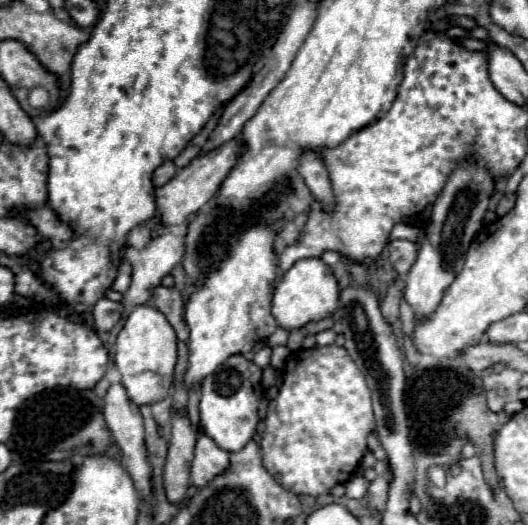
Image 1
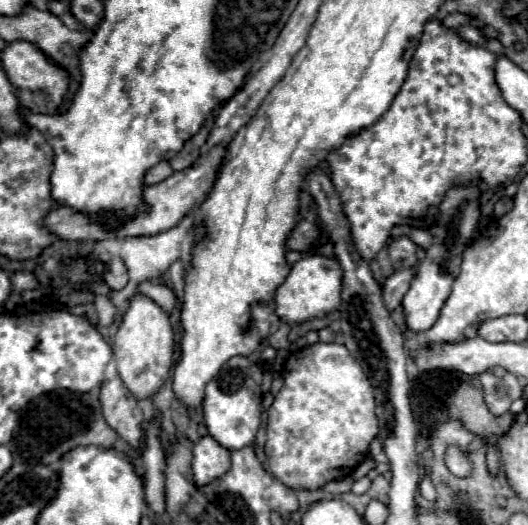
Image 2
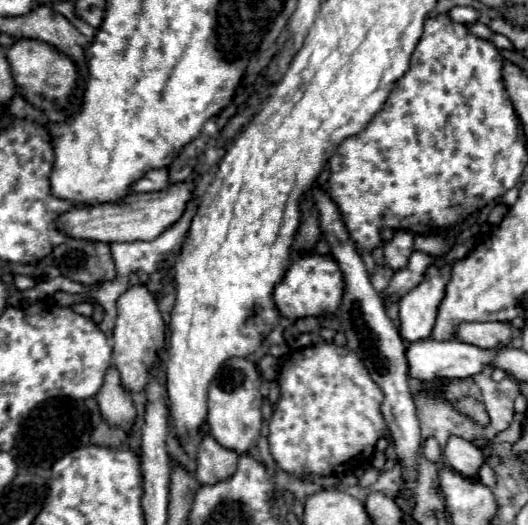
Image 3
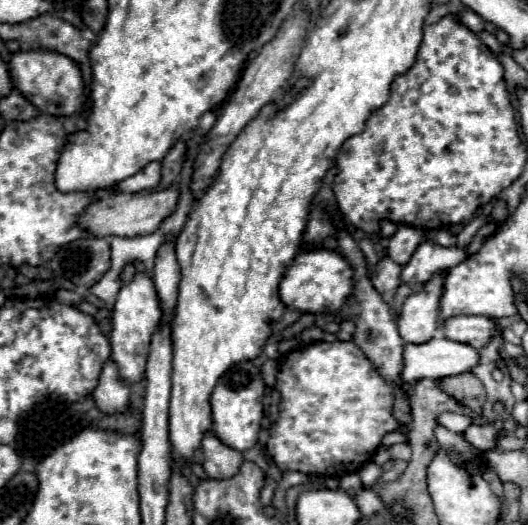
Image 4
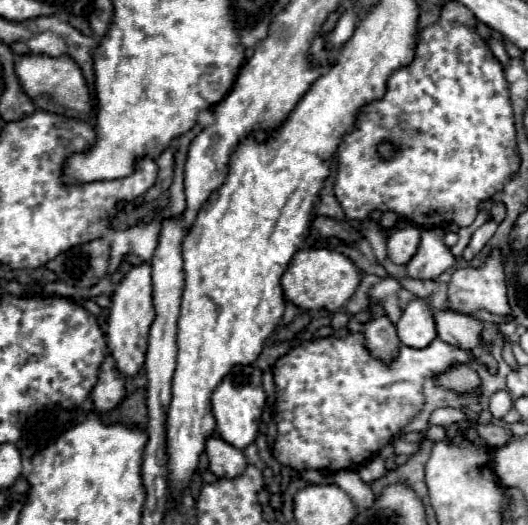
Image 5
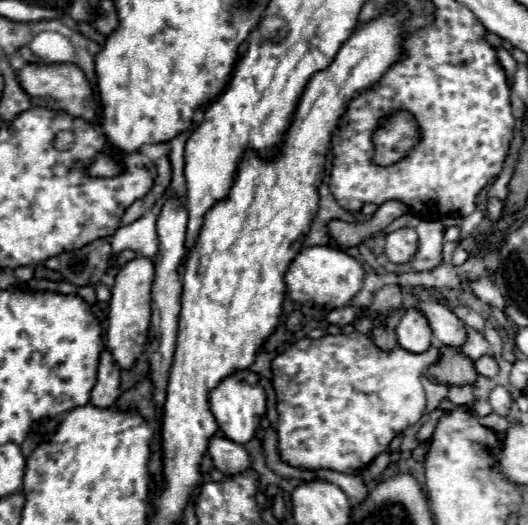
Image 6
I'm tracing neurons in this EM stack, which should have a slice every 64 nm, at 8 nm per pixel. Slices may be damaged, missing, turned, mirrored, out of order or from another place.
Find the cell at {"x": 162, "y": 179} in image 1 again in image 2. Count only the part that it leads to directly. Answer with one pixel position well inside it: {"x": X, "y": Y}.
{"x": 162, "y": 171}

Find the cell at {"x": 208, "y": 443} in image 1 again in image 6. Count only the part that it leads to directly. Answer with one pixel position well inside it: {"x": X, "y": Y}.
{"x": 230, "y": 458}

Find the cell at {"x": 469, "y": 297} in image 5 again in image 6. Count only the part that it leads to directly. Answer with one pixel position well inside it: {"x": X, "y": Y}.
{"x": 486, "y": 290}

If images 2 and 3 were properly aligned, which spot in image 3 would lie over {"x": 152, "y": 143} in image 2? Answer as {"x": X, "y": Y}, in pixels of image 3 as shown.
{"x": 153, "y": 149}

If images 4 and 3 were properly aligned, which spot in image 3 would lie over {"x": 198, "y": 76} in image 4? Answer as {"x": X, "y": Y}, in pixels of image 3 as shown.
{"x": 197, "y": 83}

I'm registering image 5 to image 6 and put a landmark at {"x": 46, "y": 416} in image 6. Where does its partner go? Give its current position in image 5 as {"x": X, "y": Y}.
{"x": 45, "y": 415}

